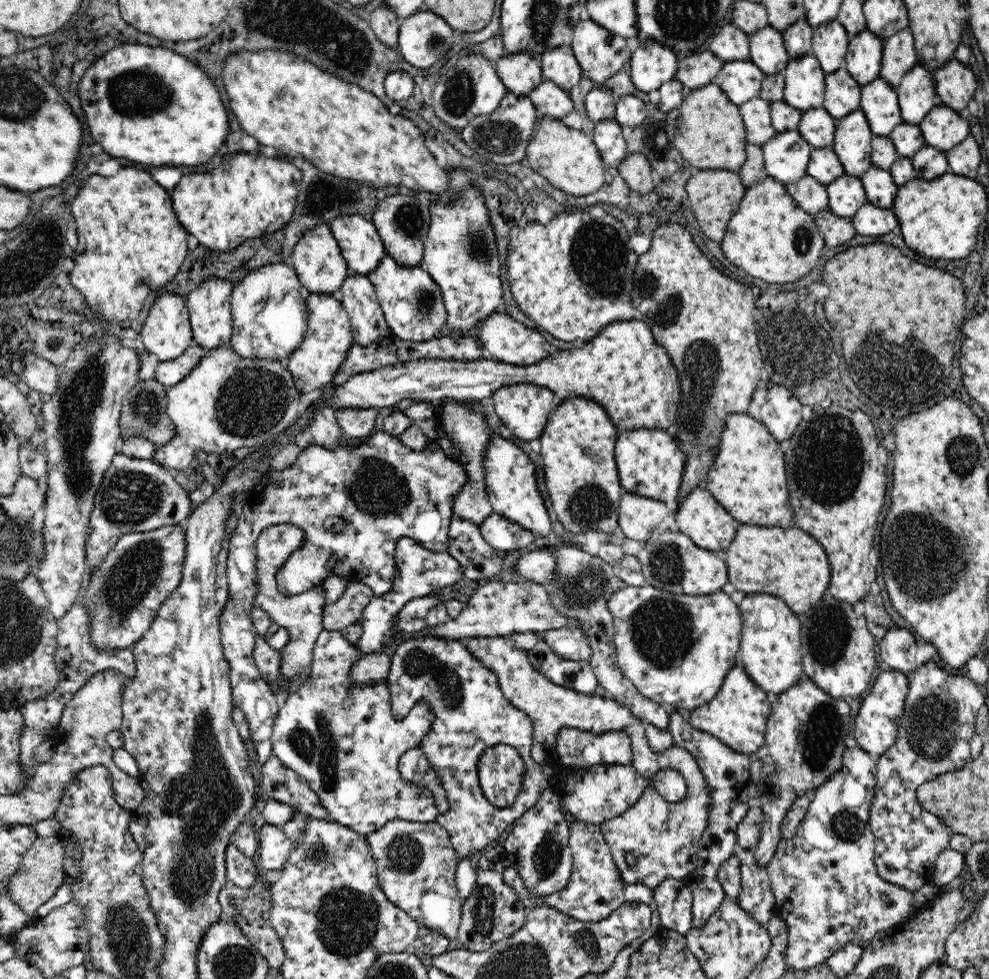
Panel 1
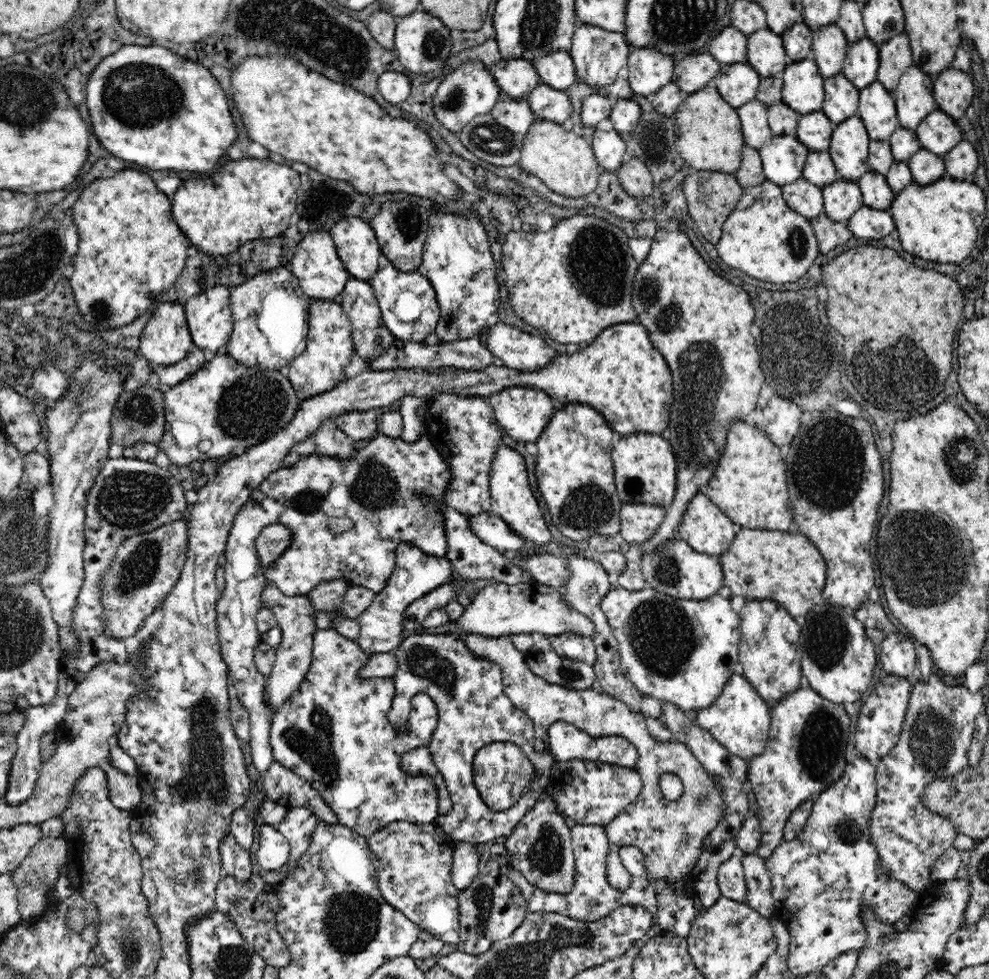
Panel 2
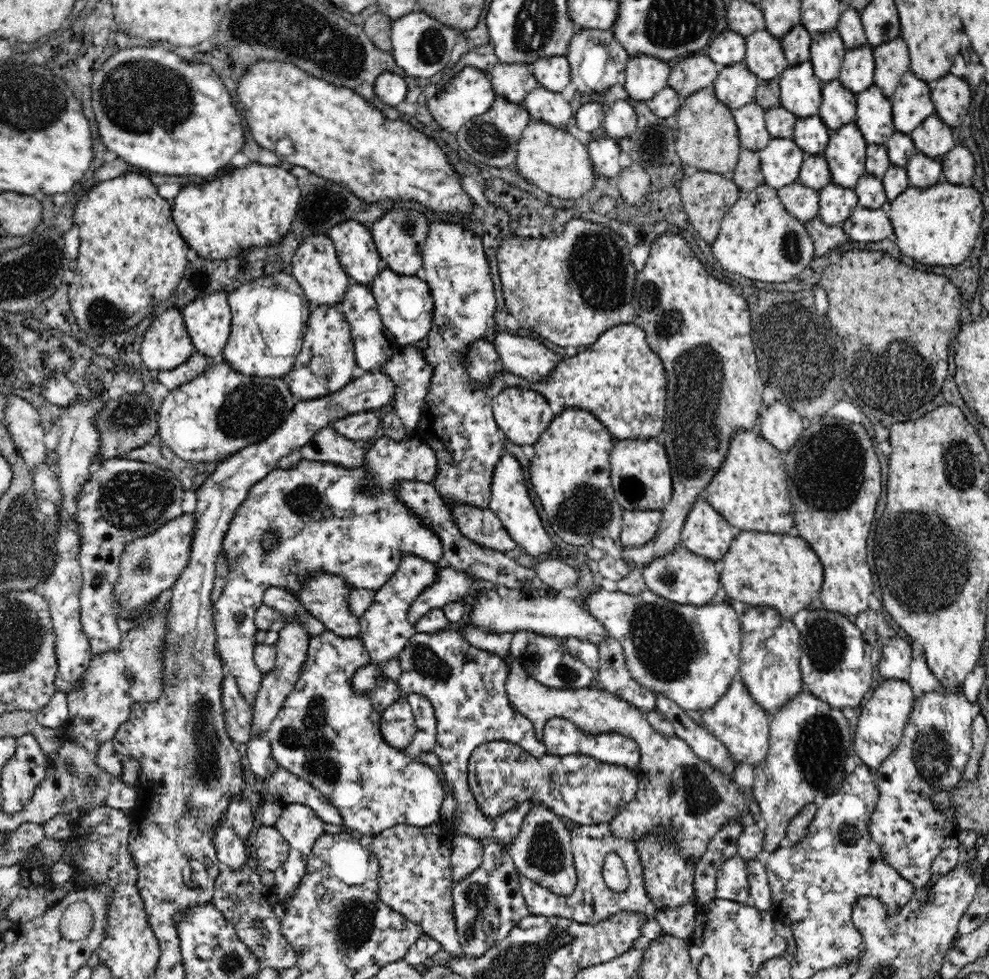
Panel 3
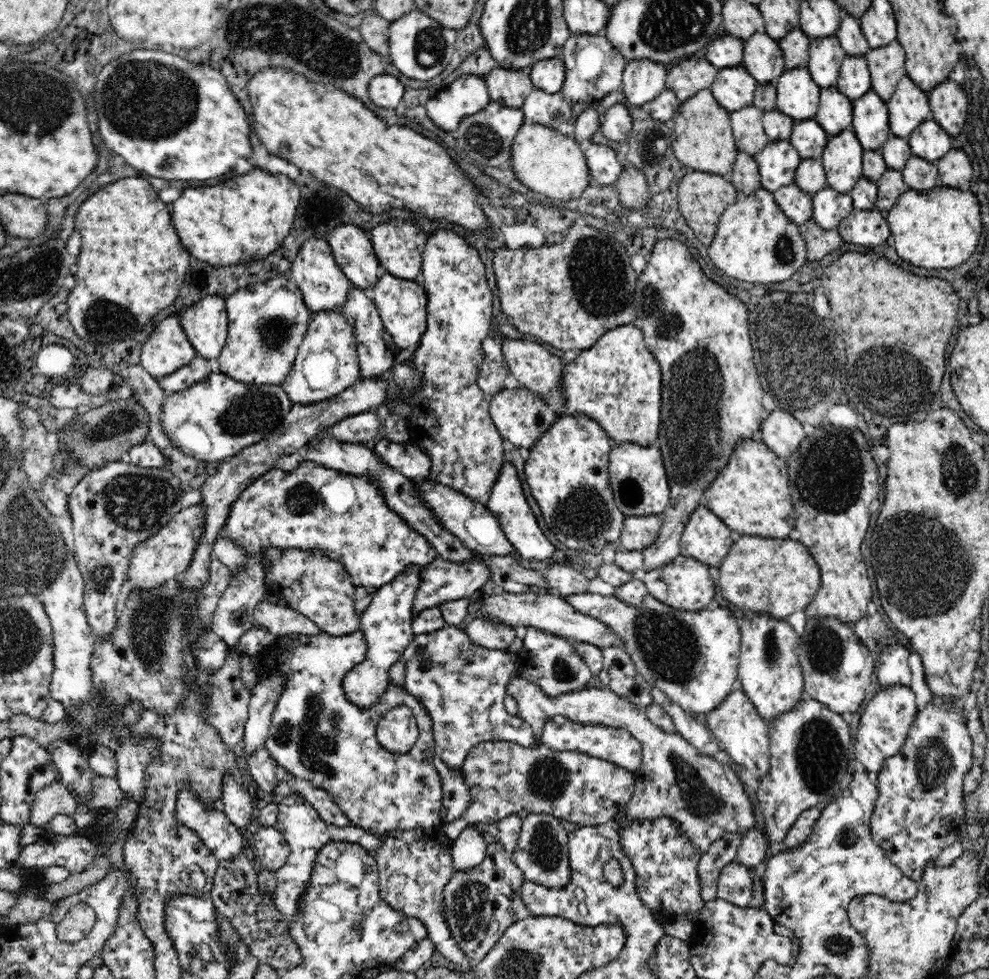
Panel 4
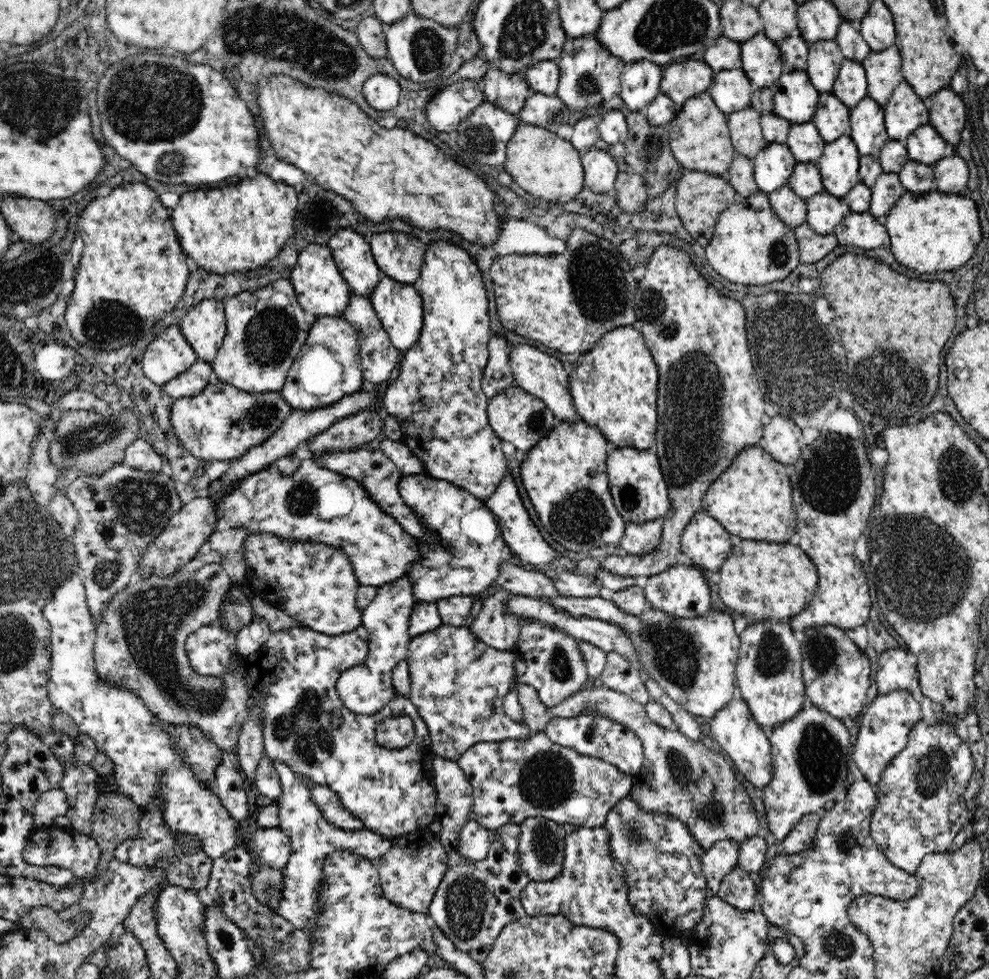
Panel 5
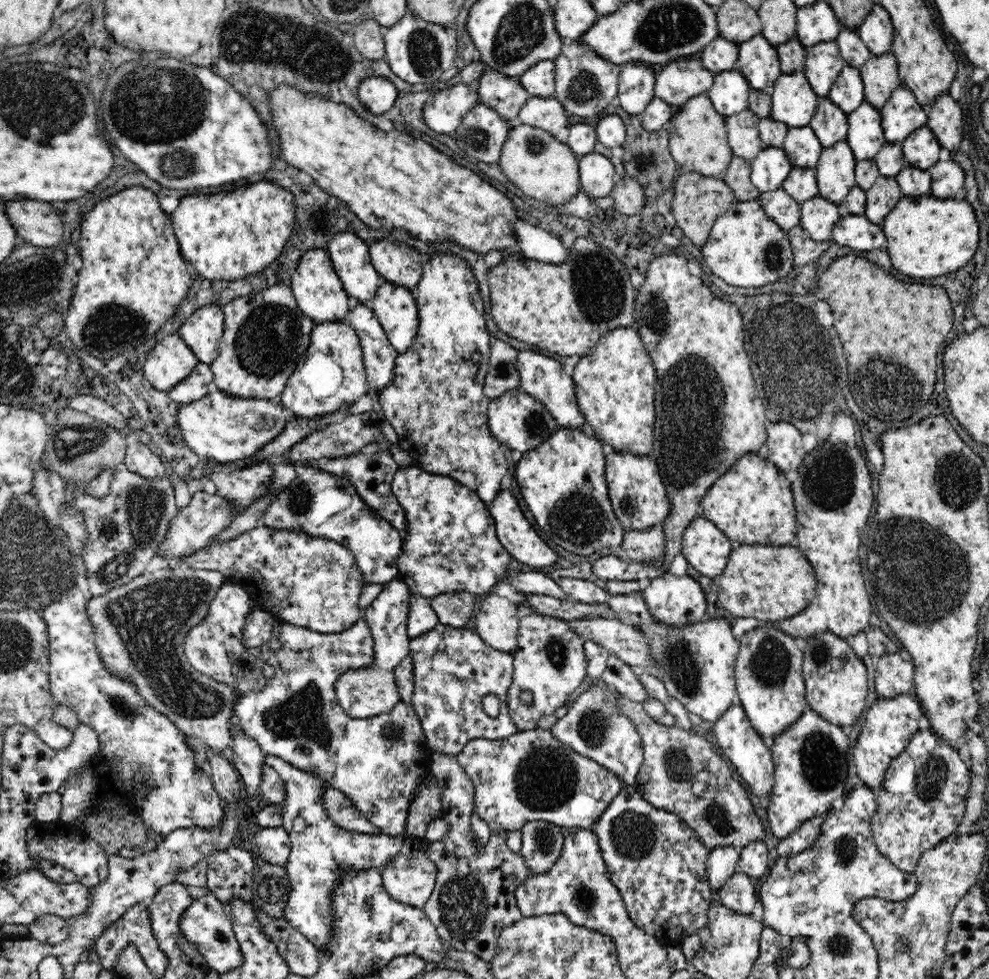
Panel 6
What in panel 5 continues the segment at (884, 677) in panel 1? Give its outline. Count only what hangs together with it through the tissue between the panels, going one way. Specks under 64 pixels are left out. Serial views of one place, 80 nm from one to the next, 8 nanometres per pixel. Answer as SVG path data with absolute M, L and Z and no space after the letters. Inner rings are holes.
M893 690L885 695L878 694L866 708L853 749L853 759L864 775L864 780L873 786L880 783L886 765L906 748L910 731L921 720L920 711L920 704L907 690Z

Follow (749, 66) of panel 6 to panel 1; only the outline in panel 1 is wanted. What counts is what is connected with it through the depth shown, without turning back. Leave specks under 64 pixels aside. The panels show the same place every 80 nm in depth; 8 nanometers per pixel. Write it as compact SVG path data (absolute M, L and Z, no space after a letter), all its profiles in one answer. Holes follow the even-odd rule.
M768 26L749 35L749 60L765 75L784 71L790 61L782 34Z

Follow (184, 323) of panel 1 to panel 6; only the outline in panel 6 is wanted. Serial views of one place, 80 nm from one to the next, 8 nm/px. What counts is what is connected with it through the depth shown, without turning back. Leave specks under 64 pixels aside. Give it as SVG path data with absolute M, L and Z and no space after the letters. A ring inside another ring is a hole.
M175 332L154 345L145 358L146 381L166 394L188 379L190 372L199 364L199 359L192 349Z

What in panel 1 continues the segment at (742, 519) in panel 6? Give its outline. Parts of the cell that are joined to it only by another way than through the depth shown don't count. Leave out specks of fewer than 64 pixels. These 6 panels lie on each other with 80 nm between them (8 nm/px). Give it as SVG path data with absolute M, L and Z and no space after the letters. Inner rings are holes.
M749 412L730 414L717 457L703 486L740 524L784 528L792 522L786 484L786 462L779 442Z

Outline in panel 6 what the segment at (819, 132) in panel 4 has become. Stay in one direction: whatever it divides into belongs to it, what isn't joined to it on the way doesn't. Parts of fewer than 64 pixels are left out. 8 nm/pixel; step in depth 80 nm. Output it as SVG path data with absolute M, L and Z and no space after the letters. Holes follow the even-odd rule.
M812 127L789 128L782 149L792 167L814 169L822 154L822 145Z

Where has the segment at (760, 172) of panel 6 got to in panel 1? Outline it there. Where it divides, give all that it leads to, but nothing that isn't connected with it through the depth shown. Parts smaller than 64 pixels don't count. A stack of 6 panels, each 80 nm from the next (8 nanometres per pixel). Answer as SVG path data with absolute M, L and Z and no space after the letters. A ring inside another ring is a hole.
M798 130L777 133L761 149L767 176L787 185L806 175L812 146Z

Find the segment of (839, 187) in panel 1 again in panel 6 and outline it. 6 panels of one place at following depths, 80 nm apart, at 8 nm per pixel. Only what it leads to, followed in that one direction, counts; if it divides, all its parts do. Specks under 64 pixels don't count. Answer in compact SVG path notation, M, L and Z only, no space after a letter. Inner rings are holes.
M816 195L800 204L800 227L816 242L831 240L831 230L840 220L838 205Z

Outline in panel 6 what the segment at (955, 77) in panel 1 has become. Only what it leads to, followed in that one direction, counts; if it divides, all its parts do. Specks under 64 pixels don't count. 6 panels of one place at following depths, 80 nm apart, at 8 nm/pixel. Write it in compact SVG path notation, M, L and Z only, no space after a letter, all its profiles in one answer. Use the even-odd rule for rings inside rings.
M949 93L938 95L934 104L927 109L926 126L934 133L940 148L946 148L950 154L960 150L962 136L964 136L964 114L959 102Z

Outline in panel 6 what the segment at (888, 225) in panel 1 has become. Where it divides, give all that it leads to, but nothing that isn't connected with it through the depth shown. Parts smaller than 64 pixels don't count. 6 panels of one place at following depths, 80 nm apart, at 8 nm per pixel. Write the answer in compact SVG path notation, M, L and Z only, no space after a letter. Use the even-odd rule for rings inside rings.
M848 215L838 220L831 230L831 240L858 252L874 249L887 250L884 231L864 215Z

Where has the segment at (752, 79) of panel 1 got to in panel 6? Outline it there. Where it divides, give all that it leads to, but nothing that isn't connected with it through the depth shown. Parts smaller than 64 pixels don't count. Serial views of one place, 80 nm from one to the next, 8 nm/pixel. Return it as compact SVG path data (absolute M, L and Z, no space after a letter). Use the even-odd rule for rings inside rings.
M734 68L716 74L713 78L712 88L706 95L718 114L729 117L749 108L750 89L744 75Z

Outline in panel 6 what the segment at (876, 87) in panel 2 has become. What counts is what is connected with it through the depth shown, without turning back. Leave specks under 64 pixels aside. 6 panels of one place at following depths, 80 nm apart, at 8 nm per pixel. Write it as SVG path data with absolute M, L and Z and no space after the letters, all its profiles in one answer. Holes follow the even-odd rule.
M868 102L847 115L848 132L846 143L850 145L857 161L874 159L887 144L883 135L880 111Z

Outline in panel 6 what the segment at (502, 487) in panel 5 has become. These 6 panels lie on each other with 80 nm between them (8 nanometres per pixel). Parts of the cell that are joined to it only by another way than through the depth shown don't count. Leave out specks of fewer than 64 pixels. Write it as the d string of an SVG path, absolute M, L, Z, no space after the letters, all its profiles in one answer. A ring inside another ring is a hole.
M508 490L498 493L498 496L486 504L492 518L494 518L494 525L496 525L496 535L500 544L510 553L512 558L515 558L522 565L538 568L542 566L552 566L555 564L558 555L553 549L550 549L544 541L538 536L530 521L524 517L522 509L518 507L518 502Z

